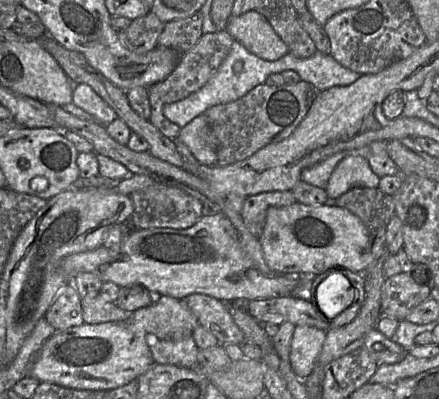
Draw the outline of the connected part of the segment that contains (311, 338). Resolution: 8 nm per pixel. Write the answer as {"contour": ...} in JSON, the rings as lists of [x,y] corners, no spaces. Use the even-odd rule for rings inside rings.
{"contour":[[[297,325],[291,342],[290,364],[299,379],[307,378],[321,354],[327,331],[306,325]]]}

